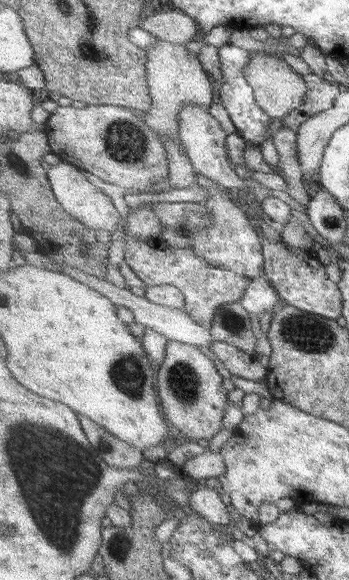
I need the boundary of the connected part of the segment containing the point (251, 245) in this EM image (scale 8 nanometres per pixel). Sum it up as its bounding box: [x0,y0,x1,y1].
[188,174,265,281]

